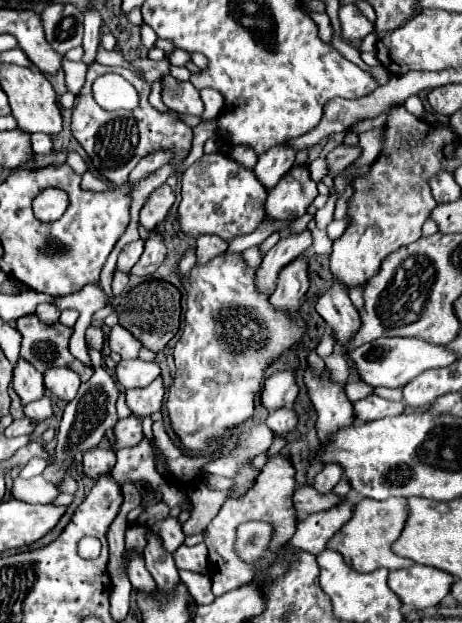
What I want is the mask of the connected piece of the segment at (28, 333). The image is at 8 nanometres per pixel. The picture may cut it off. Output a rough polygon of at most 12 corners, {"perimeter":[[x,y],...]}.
{"perimeter":[[17,319],[21,357],[37,371],[69,367],[93,375],[69,353],[71,327]]}

